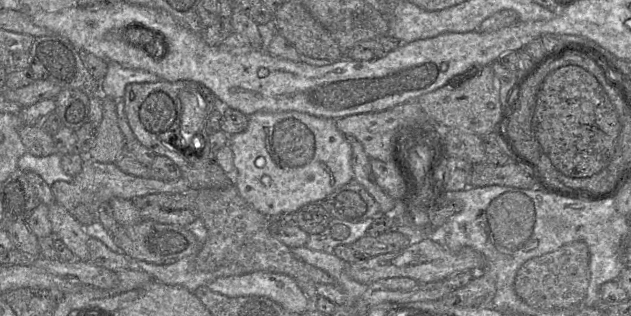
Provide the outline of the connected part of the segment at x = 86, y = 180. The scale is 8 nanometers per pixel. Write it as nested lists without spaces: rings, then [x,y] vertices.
[[[84,157],[82,170],[73,177],[71,182],[57,181],[51,188],[56,202],[63,206],[83,226],[98,222],[98,209],[100,205],[109,202],[113,198],[133,200],[156,193],[176,194],[190,191],[188,183],[182,177],[175,181],[162,181],[151,177],[137,177],[124,173],[116,163],[101,163],[86,157]]]

